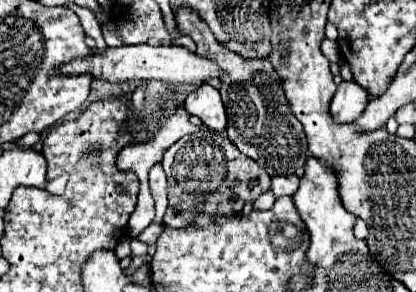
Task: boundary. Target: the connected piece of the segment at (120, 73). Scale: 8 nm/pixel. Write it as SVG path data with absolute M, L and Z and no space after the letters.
M121 45L121 47L107 47L103 53L91 53L87 57L73 59L57 69L61 75L91 75L93 79L103 79L109 83L125 83L131 79L159 79L169 85L179 83L205 83L209 77L219 77L217 65L213 61L197 57L195 53L187 51L185 47L175 45Z

